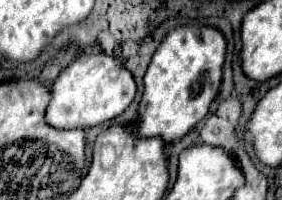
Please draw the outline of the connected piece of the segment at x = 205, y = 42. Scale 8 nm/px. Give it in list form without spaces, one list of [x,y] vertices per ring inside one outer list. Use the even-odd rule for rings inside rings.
[[[178,26],[166,34],[162,44],[152,56],[148,70],[144,74],[144,96],[138,108],[138,128],[136,136],[158,136],[164,144],[184,138],[206,114],[210,102],[216,98],[222,82],[222,64],[226,54],[226,40],[220,30],[208,26]]]

